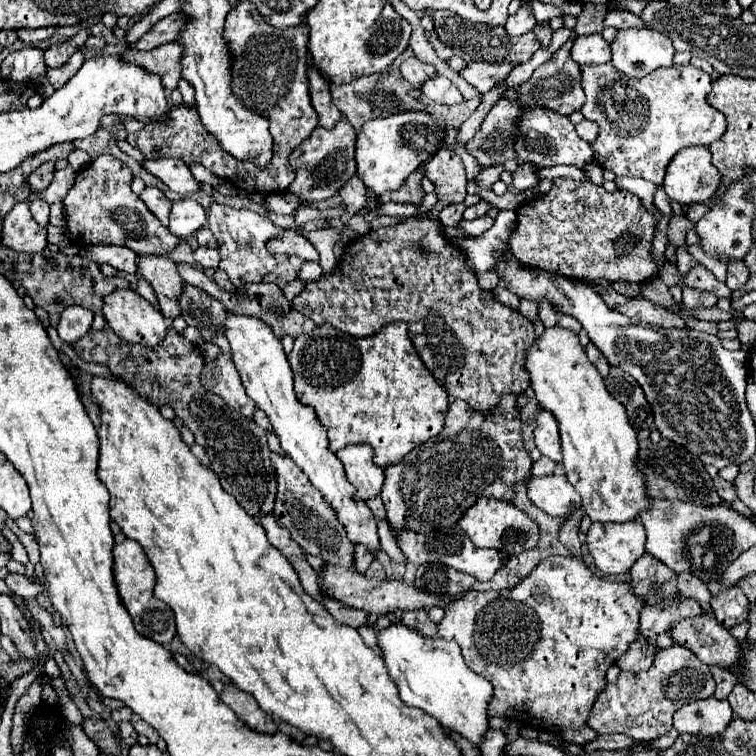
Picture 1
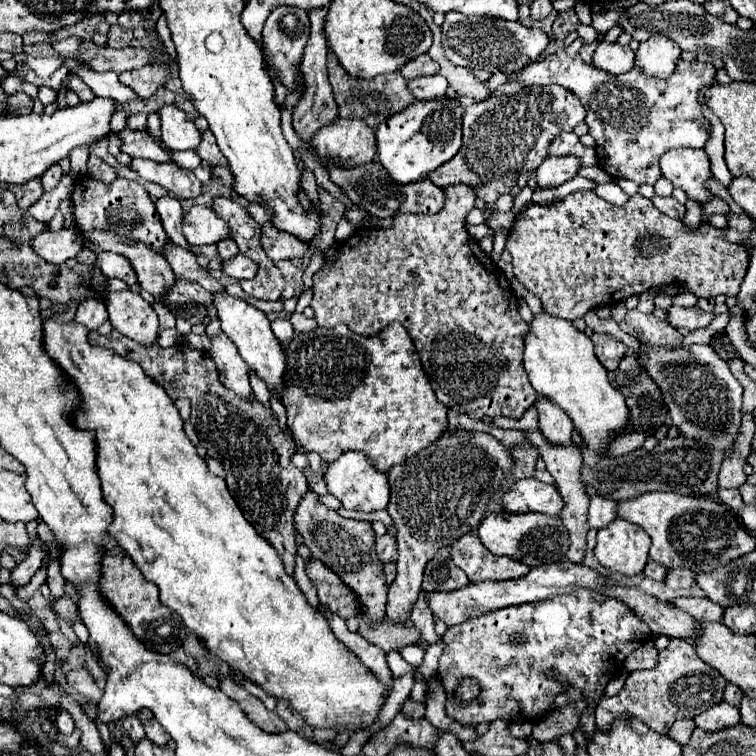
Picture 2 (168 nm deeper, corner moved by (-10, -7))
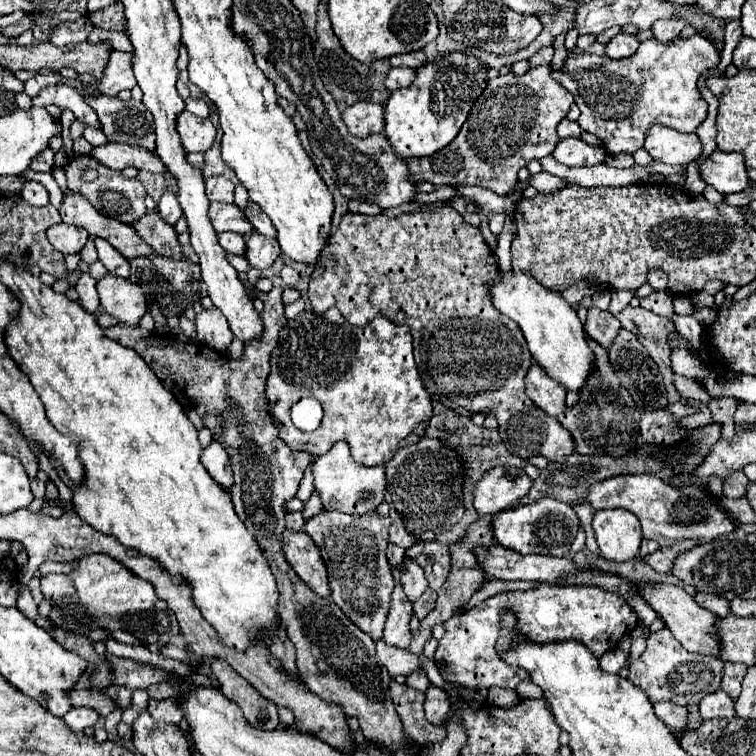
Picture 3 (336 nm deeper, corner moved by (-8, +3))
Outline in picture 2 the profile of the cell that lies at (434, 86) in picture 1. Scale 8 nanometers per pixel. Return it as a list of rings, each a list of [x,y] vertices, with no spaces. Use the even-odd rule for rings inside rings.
[[[438,74],[408,80],[408,90],[418,100],[432,100],[432,98],[446,96],[446,88],[448,88],[448,84],[446,84],[444,76],[438,76]]]

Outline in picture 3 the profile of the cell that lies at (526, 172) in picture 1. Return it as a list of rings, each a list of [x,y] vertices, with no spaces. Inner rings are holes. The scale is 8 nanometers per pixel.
[[[562,138],[552,156],[564,166],[596,166],[606,160],[606,154],[600,154],[600,146],[590,146],[580,138]]]

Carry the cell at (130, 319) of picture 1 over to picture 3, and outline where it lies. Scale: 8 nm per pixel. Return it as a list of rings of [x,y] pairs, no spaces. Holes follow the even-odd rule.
[[[112,274],[104,276],[98,282],[98,294],[102,308],[118,322],[132,328],[136,328],[140,324],[140,318],[148,312],[146,294],[140,290],[140,286],[124,278],[116,278]]]

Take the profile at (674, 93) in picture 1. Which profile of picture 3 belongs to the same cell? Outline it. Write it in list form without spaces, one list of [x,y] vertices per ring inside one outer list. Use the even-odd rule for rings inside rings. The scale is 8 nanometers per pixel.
[[[698,34],[686,40],[676,38],[670,46],[650,38],[640,44],[634,56],[622,60],[596,54],[568,54],[560,70],[552,68],[552,78],[574,94],[576,106],[582,112],[578,118],[580,128],[594,134],[608,156],[616,156],[640,150],[646,140],[646,130],[654,124],[678,132],[696,132],[708,110],[696,82],[718,60],[716,46]]]

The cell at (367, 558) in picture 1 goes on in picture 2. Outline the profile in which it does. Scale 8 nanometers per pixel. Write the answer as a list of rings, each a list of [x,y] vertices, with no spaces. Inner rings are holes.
[[[384,534],[376,540],[376,554],[378,558],[386,564],[386,562],[396,562],[398,560],[398,544],[396,538],[392,534]]]

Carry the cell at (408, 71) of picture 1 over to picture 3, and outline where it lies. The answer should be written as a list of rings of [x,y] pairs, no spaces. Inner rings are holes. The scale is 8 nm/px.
[[[422,50],[408,52],[408,54],[398,54],[398,56],[392,56],[392,58],[390,58],[390,64],[392,64],[392,66],[418,68],[418,66],[424,66],[424,62],[426,62],[426,54],[424,54]]]

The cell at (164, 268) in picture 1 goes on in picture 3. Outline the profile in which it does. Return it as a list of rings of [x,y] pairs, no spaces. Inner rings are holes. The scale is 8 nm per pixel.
[[[68,190],[60,206],[60,216],[62,216],[62,222],[66,224],[82,226],[90,234],[90,238],[108,240],[128,260],[134,260],[140,256],[146,258],[154,254],[150,246],[146,246],[146,242],[138,238],[138,232],[132,226],[98,214],[98,210],[94,210],[82,194],[74,194]]]

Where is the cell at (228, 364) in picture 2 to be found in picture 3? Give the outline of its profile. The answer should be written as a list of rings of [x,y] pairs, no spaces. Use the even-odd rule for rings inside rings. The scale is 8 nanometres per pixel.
[[[210,308],[210,310],[202,310],[202,314],[196,316],[196,332],[198,332],[198,340],[222,354],[228,352],[234,334],[228,328],[228,322],[224,318],[224,314],[218,308]]]

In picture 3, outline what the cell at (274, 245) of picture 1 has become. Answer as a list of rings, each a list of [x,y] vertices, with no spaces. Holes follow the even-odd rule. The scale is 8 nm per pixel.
[[[248,202],[248,206],[246,206],[244,214],[246,214],[246,218],[252,222],[252,226],[256,228],[256,232],[260,232],[260,234],[262,234],[262,236],[266,236],[266,238],[276,240],[274,224],[270,222],[270,218],[268,218],[262,210],[258,210],[258,206],[254,206],[254,202]]]

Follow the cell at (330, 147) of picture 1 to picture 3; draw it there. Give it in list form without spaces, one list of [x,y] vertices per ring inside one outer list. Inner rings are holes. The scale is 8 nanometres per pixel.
[[[356,102],[348,106],[342,114],[342,120],[348,124],[350,134],[358,138],[380,134],[384,130],[384,112],[376,102]]]

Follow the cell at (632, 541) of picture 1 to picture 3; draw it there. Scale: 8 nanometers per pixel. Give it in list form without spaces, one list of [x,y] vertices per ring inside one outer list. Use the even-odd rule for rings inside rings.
[[[598,510],[592,528],[602,558],[626,562],[638,556],[642,542],[640,522],[628,510]]]

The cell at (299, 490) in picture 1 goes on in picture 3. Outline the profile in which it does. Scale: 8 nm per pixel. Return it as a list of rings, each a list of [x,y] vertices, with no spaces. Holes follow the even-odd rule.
[[[322,510],[304,524],[304,532],[320,548],[320,554],[328,568],[332,600],[360,630],[372,636],[372,640],[382,638],[388,614],[388,602],[394,590],[394,576],[386,560],[390,524],[392,524],[390,518],[376,516],[374,512],[372,516],[364,514],[362,518],[354,518],[354,514],[342,514],[338,510],[330,512]],[[332,548],[334,548],[334,558],[332,558]]]

